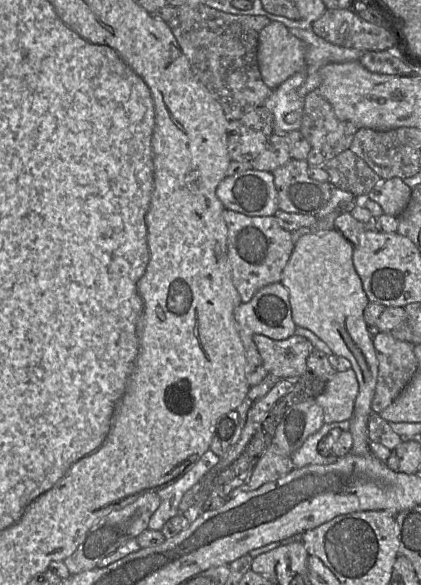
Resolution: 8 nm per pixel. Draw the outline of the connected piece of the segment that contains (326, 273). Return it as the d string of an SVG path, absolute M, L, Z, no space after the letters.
M337 229L300 236L285 265L281 283L289 291L292 318L297 326L311 330L332 350L351 363L359 391L353 415L365 418L368 424L378 376L378 361L372 337L367 330L363 313L370 302L353 265L354 246Z

